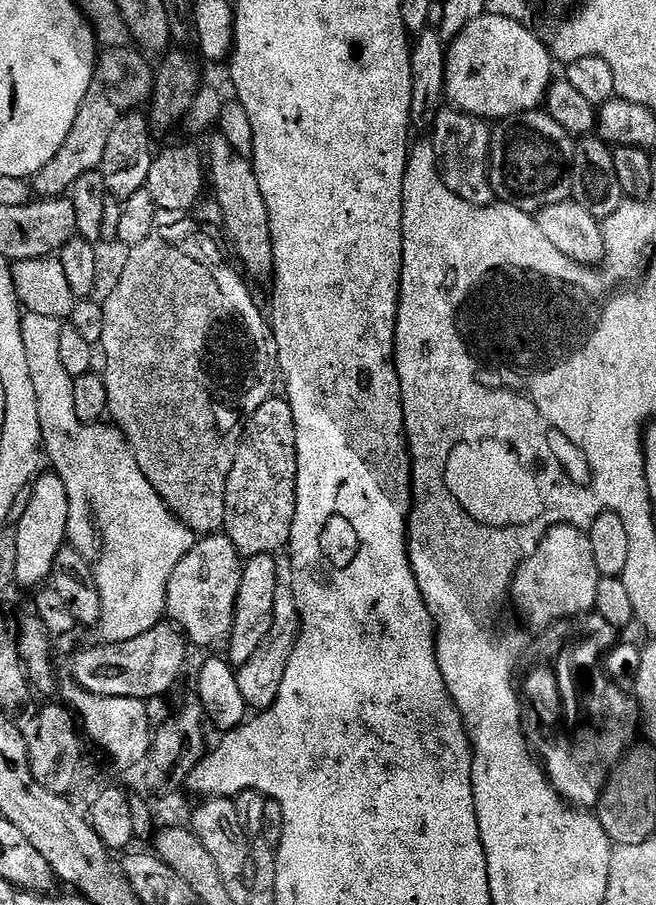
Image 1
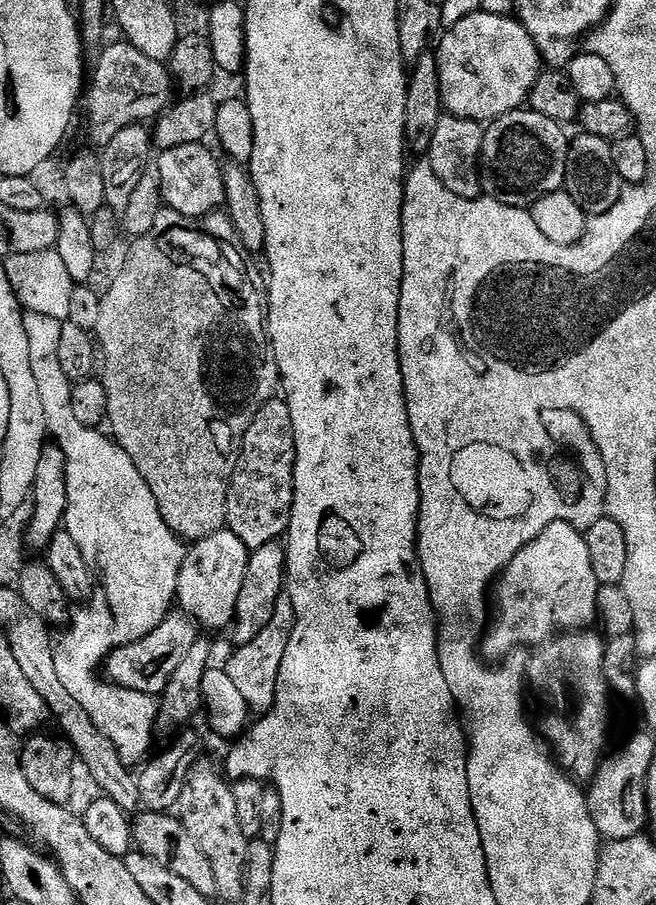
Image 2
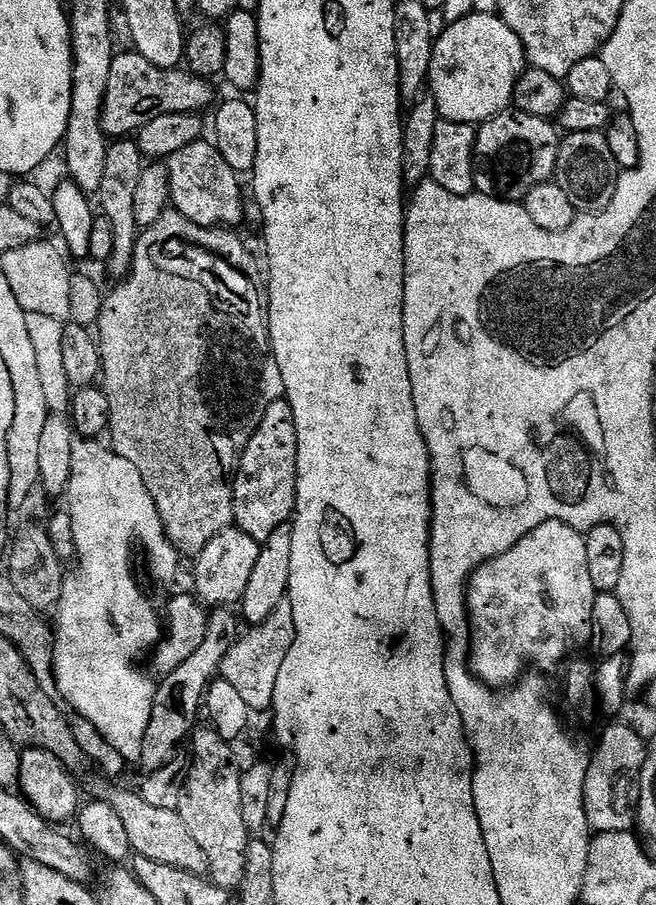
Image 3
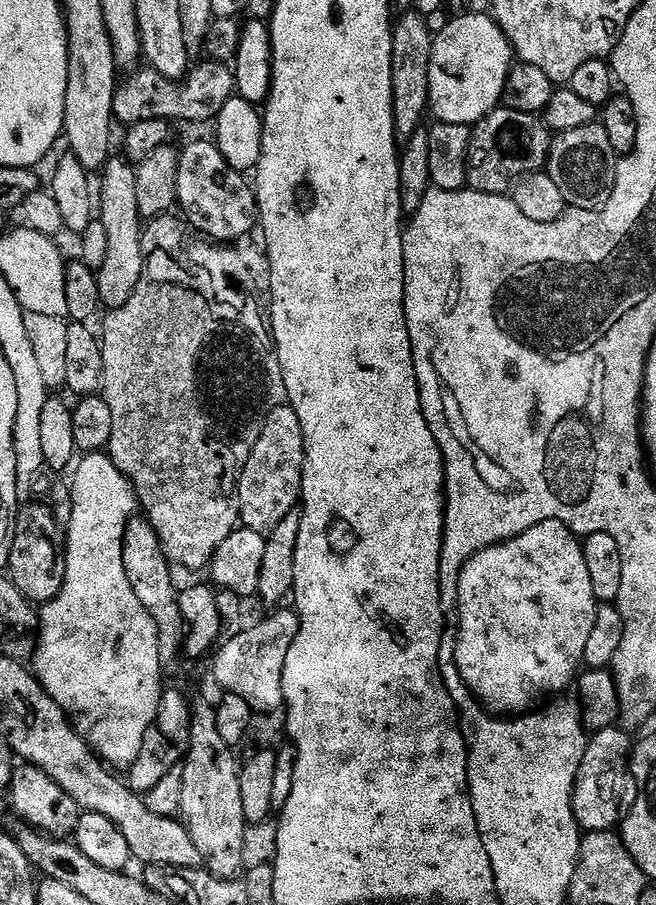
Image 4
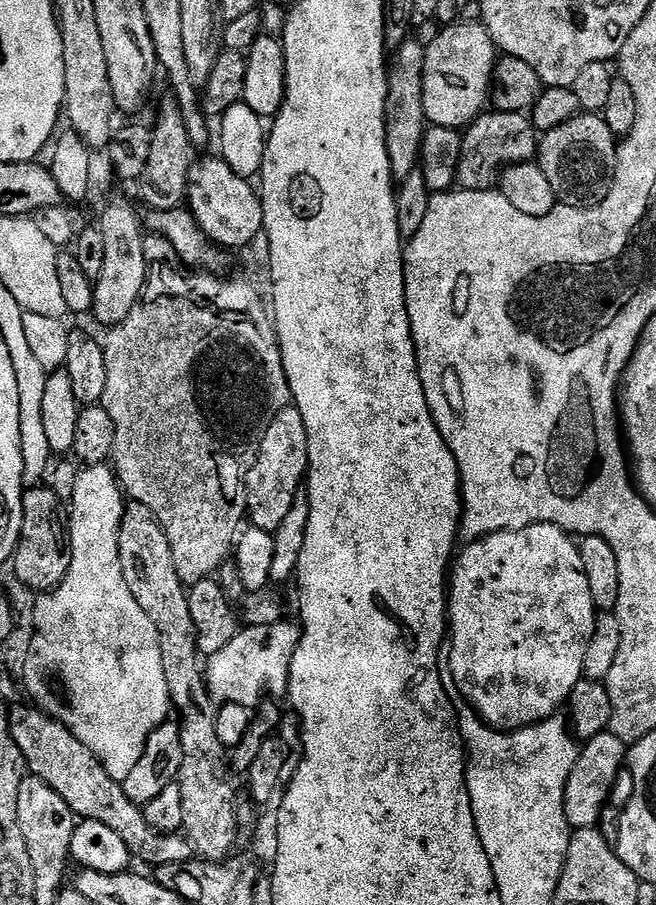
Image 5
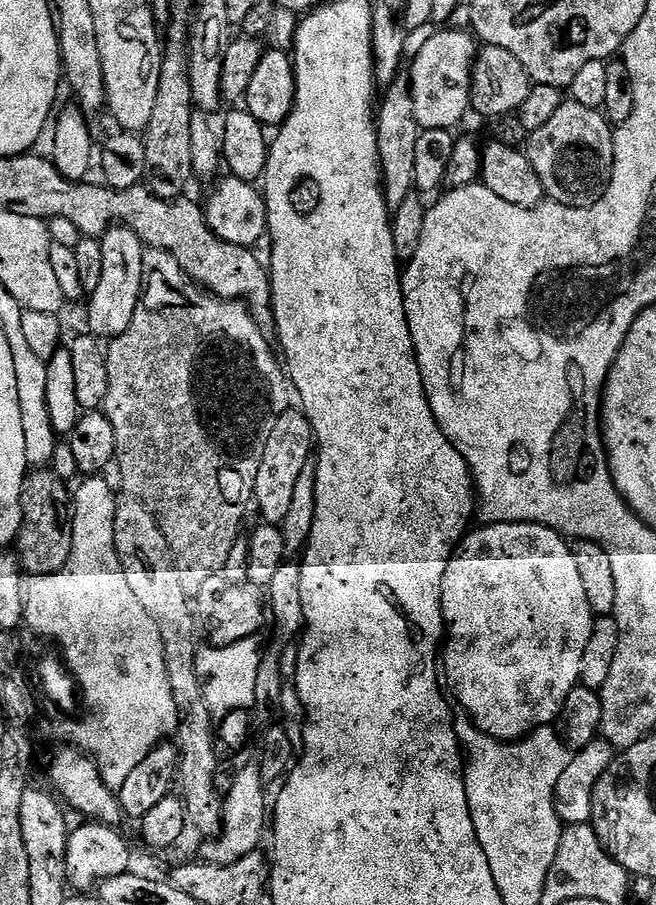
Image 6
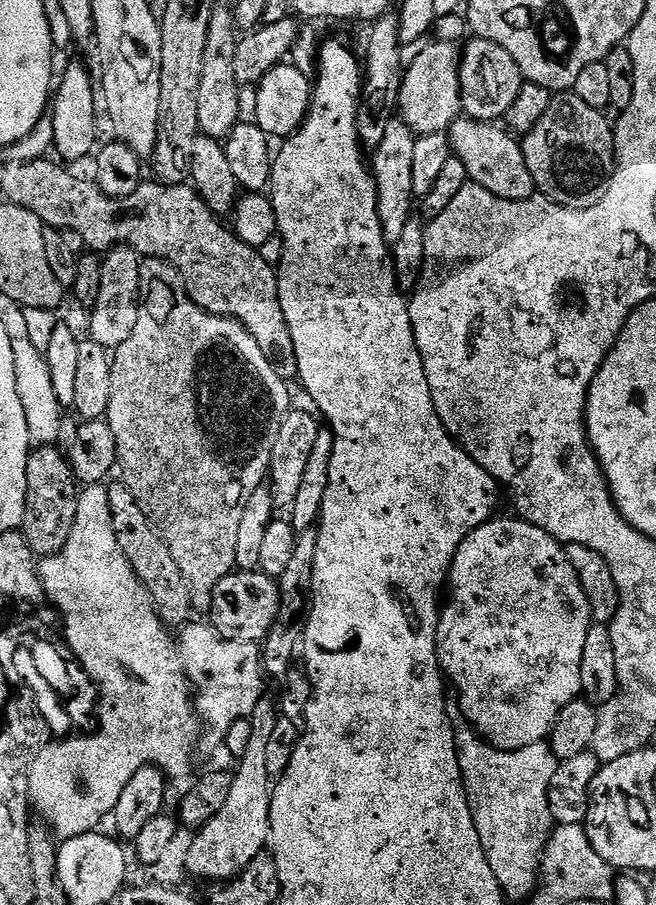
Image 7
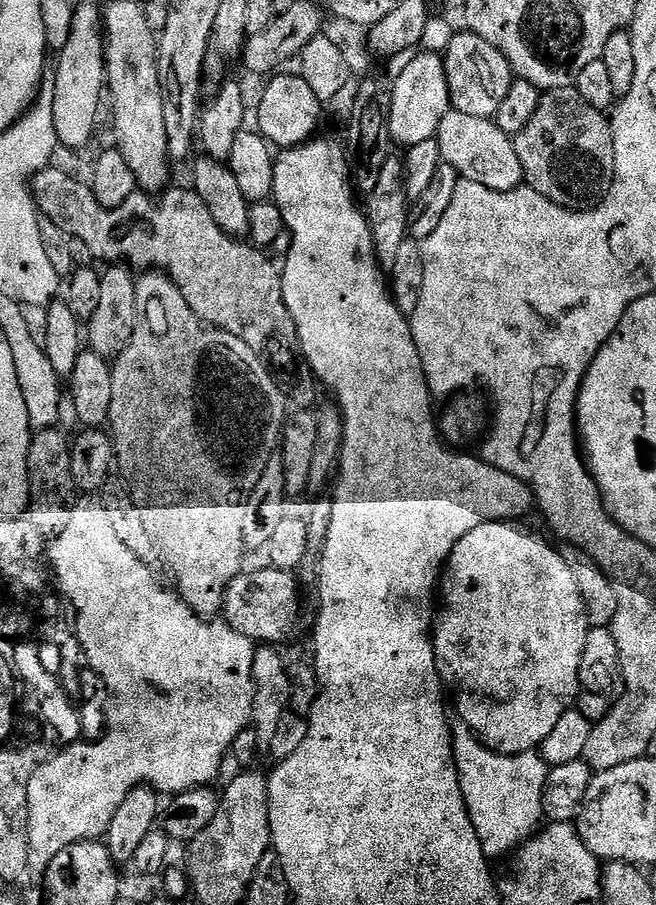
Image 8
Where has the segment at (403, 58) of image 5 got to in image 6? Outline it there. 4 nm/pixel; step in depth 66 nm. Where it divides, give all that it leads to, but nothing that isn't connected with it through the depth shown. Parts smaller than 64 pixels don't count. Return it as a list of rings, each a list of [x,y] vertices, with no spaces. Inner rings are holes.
[[[401,74],[383,93],[376,113],[376,133],[378,134],[378,158],[380,159],[380,179],[384,185],[384,201],[389,209],[395,210],[414,195],[415,151],[422,129],[414,116],[412,85],[407,75]]]

